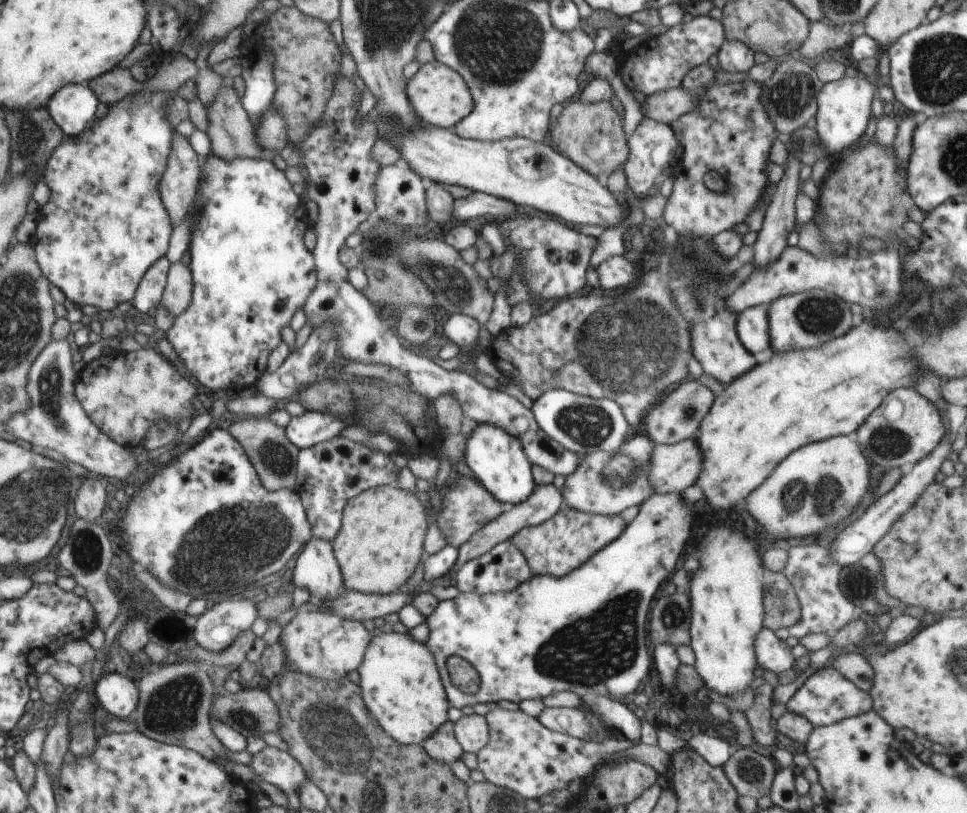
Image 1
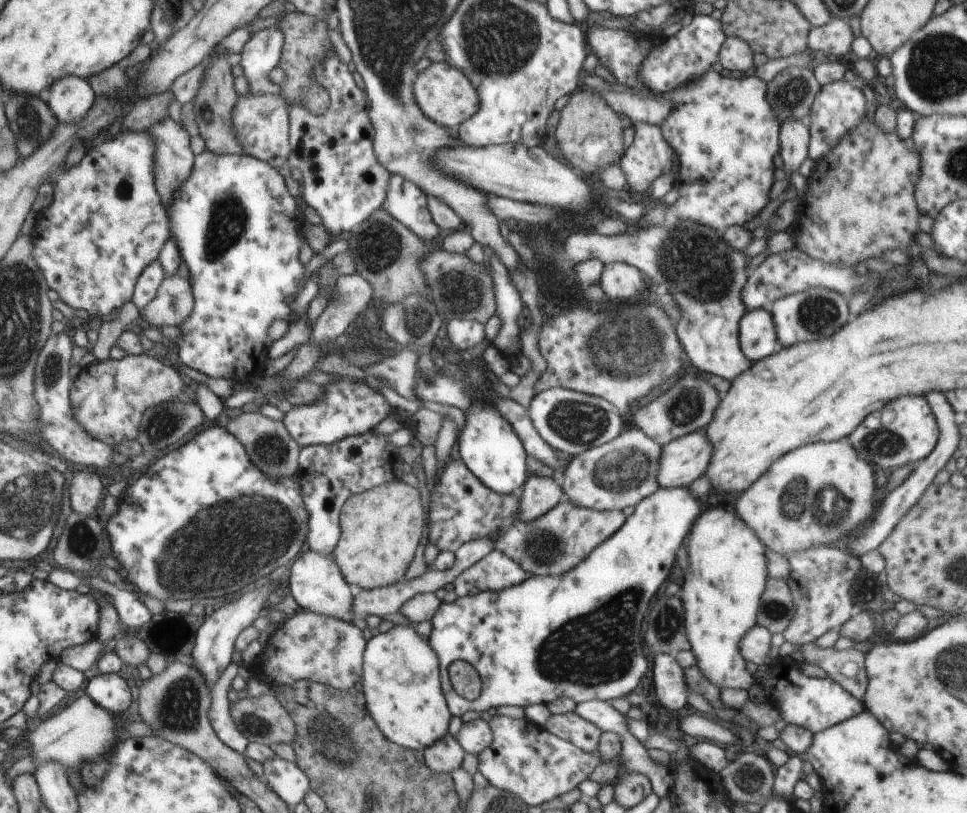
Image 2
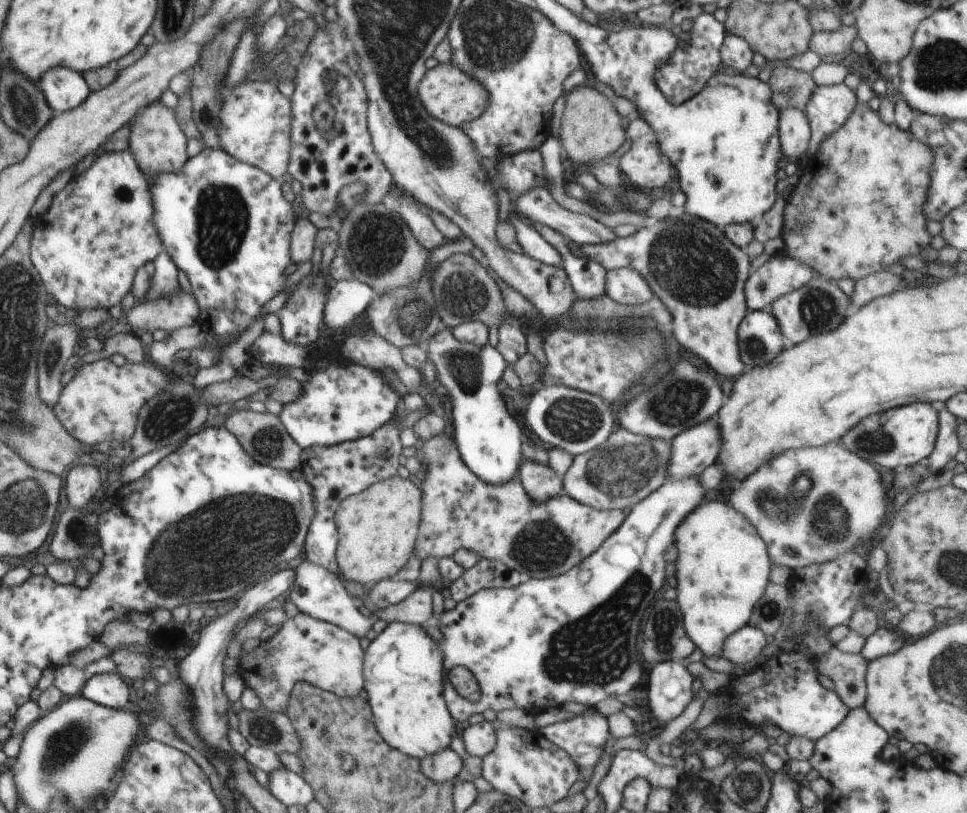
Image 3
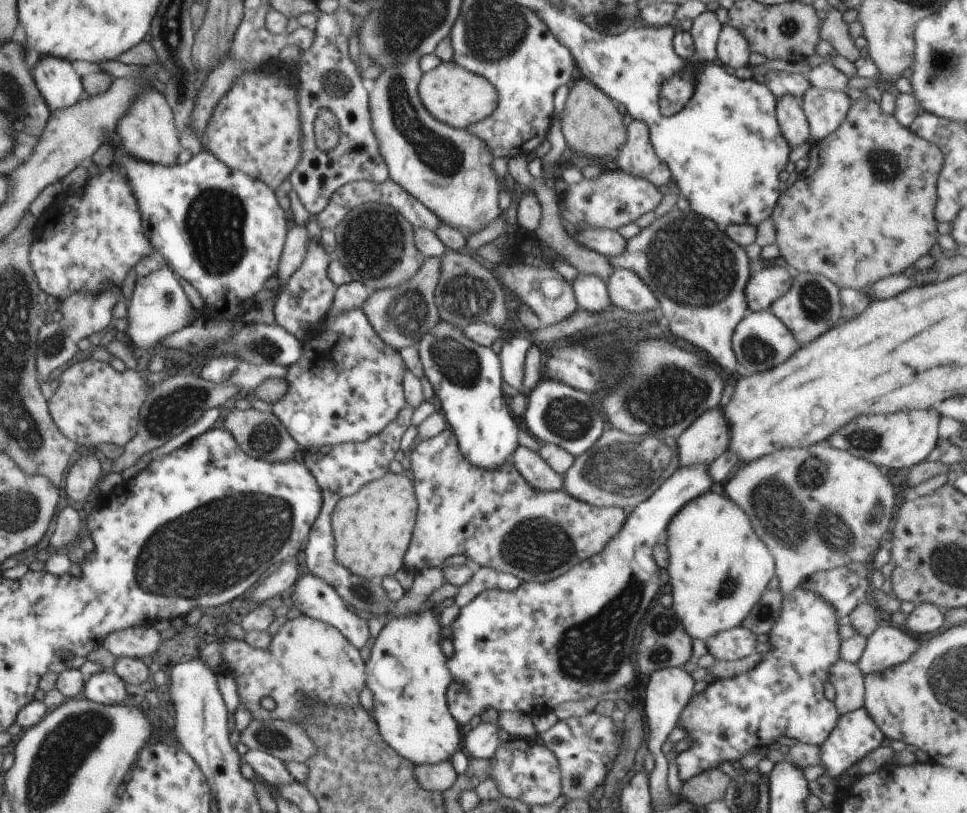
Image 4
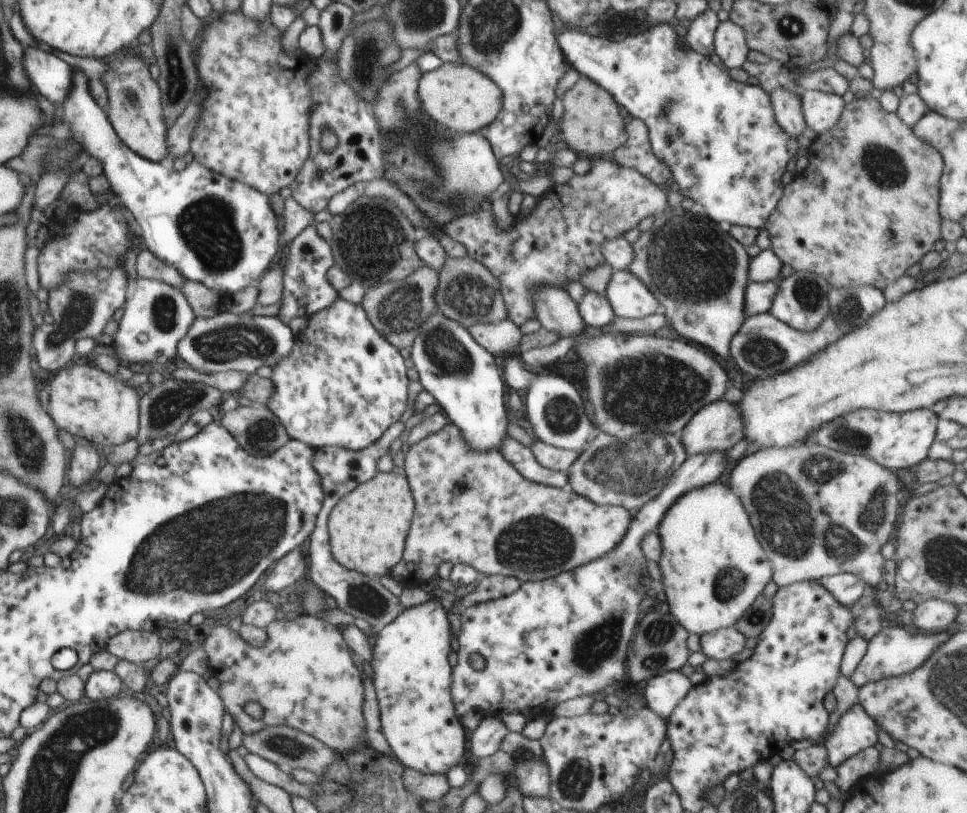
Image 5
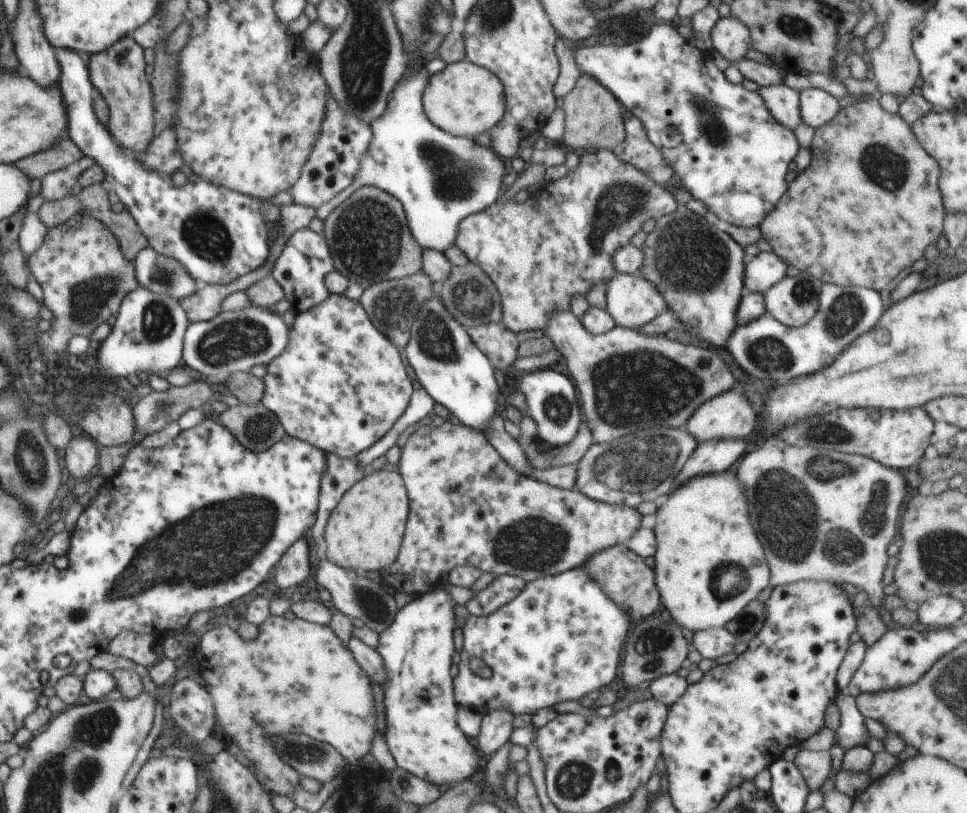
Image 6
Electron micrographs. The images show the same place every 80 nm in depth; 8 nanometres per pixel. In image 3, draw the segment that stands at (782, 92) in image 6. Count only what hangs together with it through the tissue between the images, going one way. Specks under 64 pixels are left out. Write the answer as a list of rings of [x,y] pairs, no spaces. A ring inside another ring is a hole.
[[[787,106],[779,110],[779,139],[784,156],[790,158],[790,162],[798,163],[799,158],[806,154],[811,137],[811,128],[805,112],[795,106]]]

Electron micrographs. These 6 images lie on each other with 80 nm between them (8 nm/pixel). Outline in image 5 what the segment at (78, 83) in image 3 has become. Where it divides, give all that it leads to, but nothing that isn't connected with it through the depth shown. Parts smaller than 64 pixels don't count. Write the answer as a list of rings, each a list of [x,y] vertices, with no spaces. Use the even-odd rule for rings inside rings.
[[[28,48],[24,56],[24,70],[36,90],[50,102],[60,104],[72,86],[72,68],[48,48]]]

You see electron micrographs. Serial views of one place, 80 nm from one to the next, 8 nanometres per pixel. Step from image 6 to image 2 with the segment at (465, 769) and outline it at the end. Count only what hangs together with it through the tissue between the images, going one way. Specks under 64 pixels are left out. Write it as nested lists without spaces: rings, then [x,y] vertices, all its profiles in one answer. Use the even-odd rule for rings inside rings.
[[[394,625],[388,632],[379,633],[367,641],[363,654],[361,682],[367,709],[370,710],[371,717],[381,733],[389,741],[411,751],[422,751],[447,735],[451,712],[441,687],[438,655],[430,646],[429,640],[422,638],[414,626]],[[454,660],[448,666],[448,678],[454,691],[461,697],[469,701],[479,698],[482,680],[472,664],[468,664],[464,660]]]

